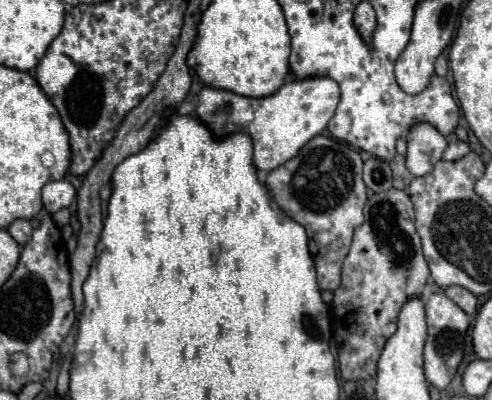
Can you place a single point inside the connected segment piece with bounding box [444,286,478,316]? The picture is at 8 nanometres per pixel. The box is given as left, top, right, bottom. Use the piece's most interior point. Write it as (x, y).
(466, 300)

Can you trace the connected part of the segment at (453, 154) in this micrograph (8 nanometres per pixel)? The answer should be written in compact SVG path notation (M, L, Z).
M454 140L454 142L448 144L448 148L446 148L446 152L444 152L444 160L460 160L460 158L464 158L468 152L470 152L470 148L468 148L466 142Z

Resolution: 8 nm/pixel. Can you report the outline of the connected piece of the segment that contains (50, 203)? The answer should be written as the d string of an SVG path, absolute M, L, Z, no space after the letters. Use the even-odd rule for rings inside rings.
M52 180L42 188L44 208L54 214L62 208L68 208L76 198L76 190L68 180Z

